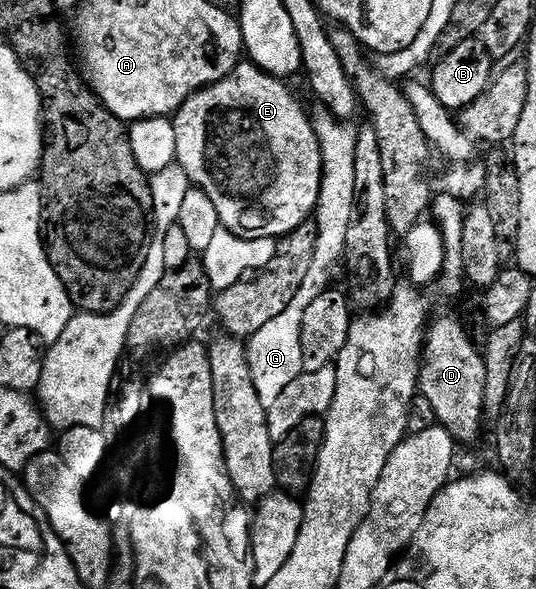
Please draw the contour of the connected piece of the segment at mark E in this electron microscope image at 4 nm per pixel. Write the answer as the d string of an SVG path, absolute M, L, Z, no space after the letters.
M241 62L237 68L226 78L222 78L217 84L211 84L208 88L203 88L201 92L194 95L174 113L174 123L177 132L177 154L175 163L180 165L182 170L186 170L189 185L203 190L206 198L214 202L214 210L218 210L220 215L220 226L233 235L245 238L273 237L283 238L290 235L294 230L305 227L313 219L316 211L316 203L320 197L320 183L322 182L322 154L320 153L320 143L316 137L316 131L312 128L312 121L309 113L304 113L302 105L296 101L296 96L287 88L285 81L278 76L269 76L263 72L257 64L251 62Z

